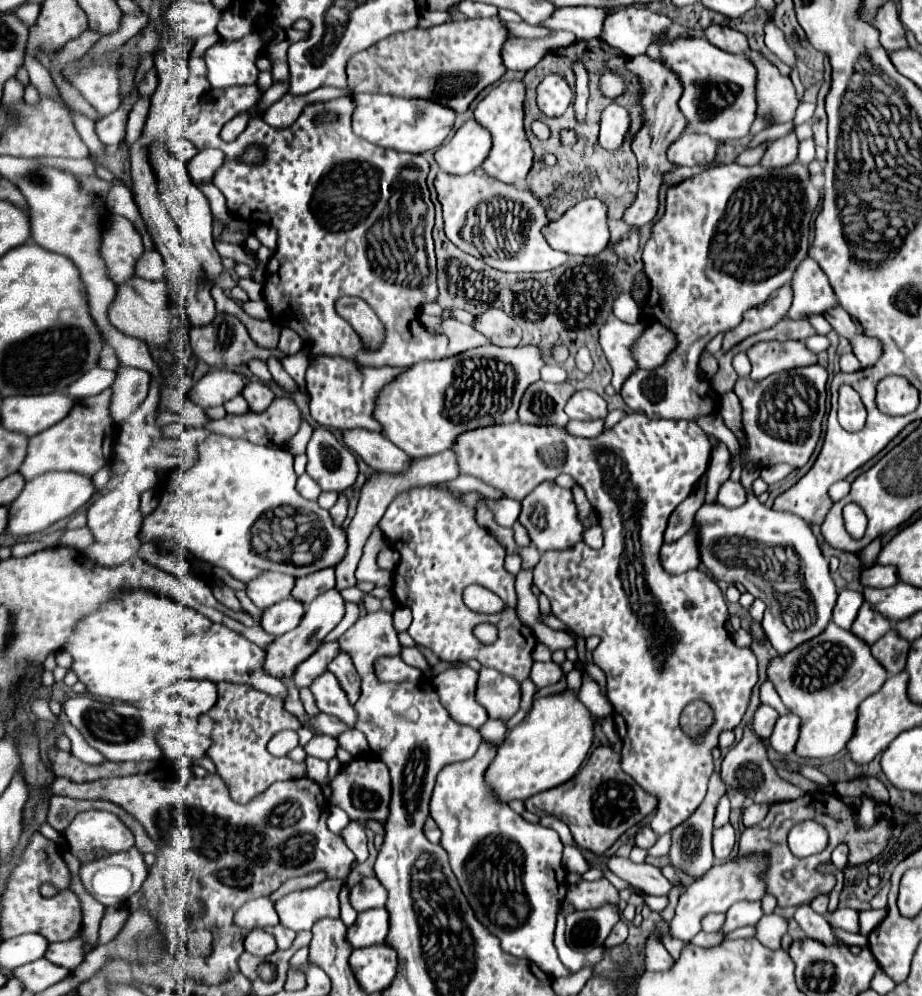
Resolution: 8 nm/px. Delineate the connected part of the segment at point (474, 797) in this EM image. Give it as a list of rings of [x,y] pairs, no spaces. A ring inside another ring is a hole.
[[[482,740],[476,756],[442,768],[436,780],[432,802],[430,802],[432,818],[442,830],[440,844],[450,854],[450,866],[462,886],[464,896],[474,908],[476,918],[494,936],[500,938],[502,950],[512,956],[532,960],[550,978],[570,976],[572,972],[564,968],[564,964],[558,958],[556,946],[554,946],[556,914],[568,892],[568,878],[566,878],[568,874],[566,874],[566,868],[562,866],[564,844],[560,842],[558,832],[554,832],[552,828],[544,828],[542,824],[532,824],[524,820],[508,804],[500,804],[488,794],[488,786],[484,784],[484,772],[494,756],[496,756],[496,746]]]

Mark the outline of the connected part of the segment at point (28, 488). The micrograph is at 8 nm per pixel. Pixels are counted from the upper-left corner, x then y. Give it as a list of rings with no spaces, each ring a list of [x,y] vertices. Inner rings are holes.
[[[48,472],[30,482],[26,482],[20,496],[10,504],[10,522],[6,532],[12,536],[30,536],[46,530],[50,524],[74,514],[80,506],[84,506],[94,494],[92,480],[86,476],[78,476],[76,472]]]

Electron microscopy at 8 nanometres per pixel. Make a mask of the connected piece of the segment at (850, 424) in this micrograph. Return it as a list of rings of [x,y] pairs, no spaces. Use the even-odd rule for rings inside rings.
[[[849,385],[839,389],[838,422],[848,432],[858,432],[864,426],[866,408],[859,394]]]

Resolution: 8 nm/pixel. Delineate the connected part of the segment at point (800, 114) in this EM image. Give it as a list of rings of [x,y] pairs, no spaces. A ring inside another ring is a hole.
[[[800,103],[796,111],[796,116],[794,118],[793,131],[795,131],[799,125],[812,118],[815,111],[815,107],[815,103]]]

